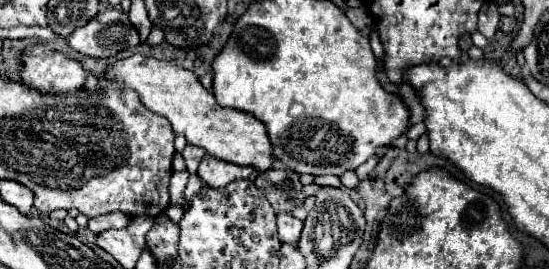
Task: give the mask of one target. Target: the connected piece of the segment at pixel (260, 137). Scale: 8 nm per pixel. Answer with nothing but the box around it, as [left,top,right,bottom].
[106,53,272,171]

